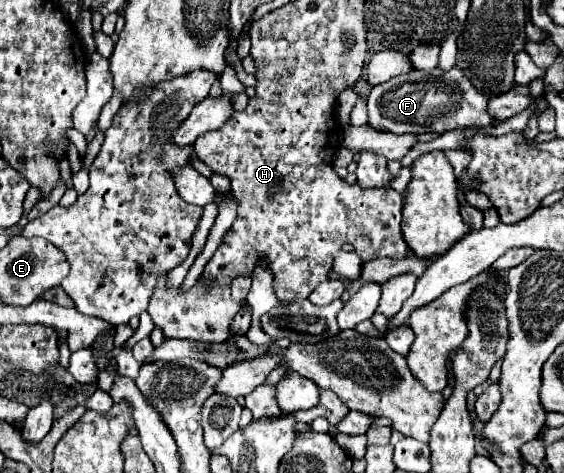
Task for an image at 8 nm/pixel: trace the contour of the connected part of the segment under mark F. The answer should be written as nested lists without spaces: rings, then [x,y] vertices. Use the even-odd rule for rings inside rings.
[[[461,69],[441,71],[409,71],[405,75],[393,77],[381,85],[375,85],[367,97],[369,125],[375,129],[387,129],[395,135],[401,133],[445,133],[451,129],[469,129],[469,127],[491,127],[497,121],[487,117],[487,99],[479,93],[469,77]],[[433,115],[433,123],[431,123]]]

